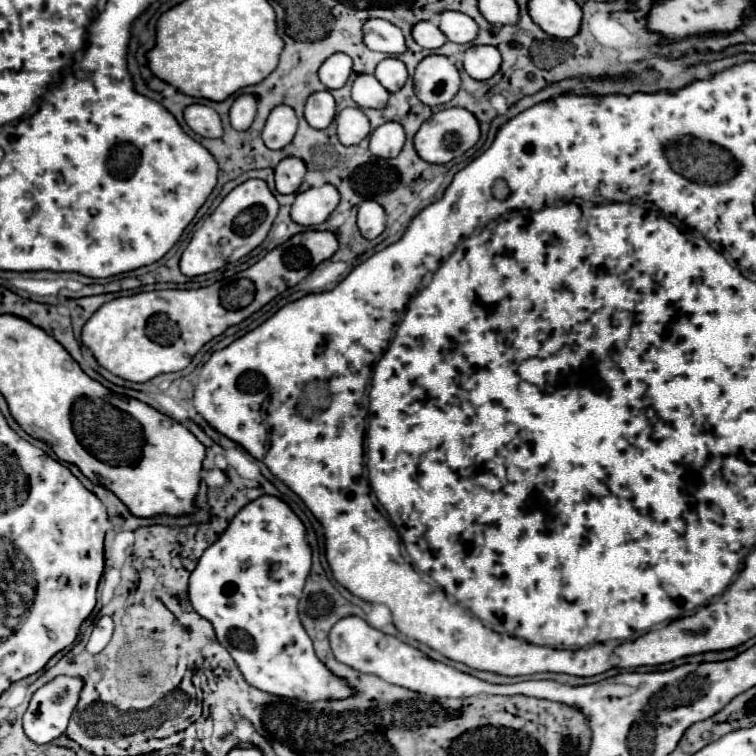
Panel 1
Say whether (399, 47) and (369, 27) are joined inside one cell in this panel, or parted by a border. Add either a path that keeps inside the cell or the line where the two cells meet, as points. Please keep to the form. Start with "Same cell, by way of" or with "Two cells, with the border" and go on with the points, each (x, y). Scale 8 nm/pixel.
Same cell, by way of (387, 33)

